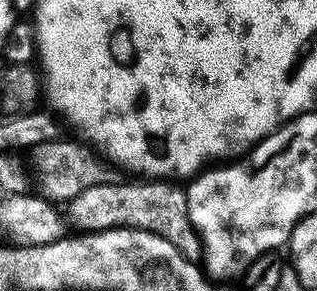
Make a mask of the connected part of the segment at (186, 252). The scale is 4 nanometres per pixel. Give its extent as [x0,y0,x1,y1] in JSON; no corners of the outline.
[68,180,203,262]

